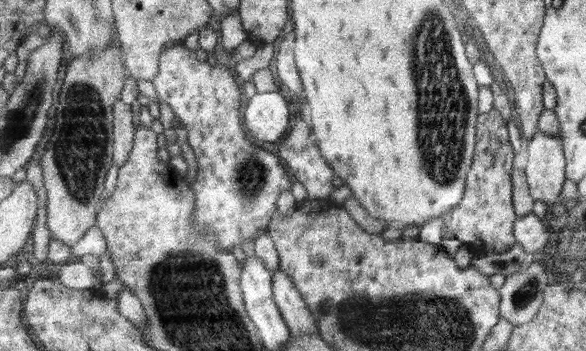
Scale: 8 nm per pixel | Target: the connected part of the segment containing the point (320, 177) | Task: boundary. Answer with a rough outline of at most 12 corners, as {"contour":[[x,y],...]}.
{"contour":[[297,117],[280,158],[308,193],[327,200],[334,173]]}

